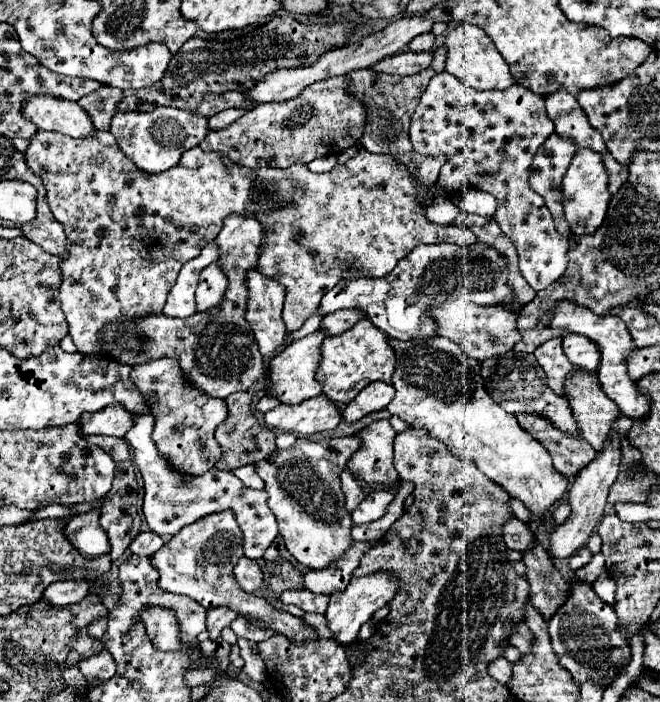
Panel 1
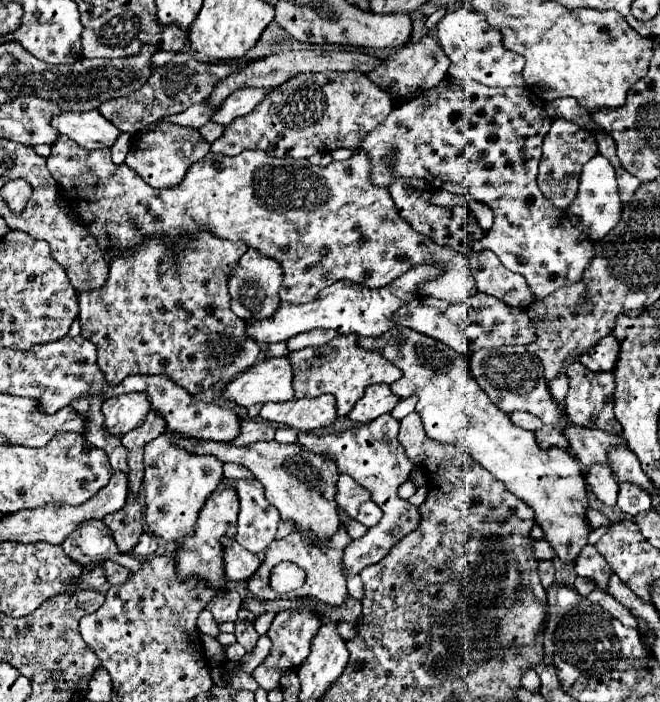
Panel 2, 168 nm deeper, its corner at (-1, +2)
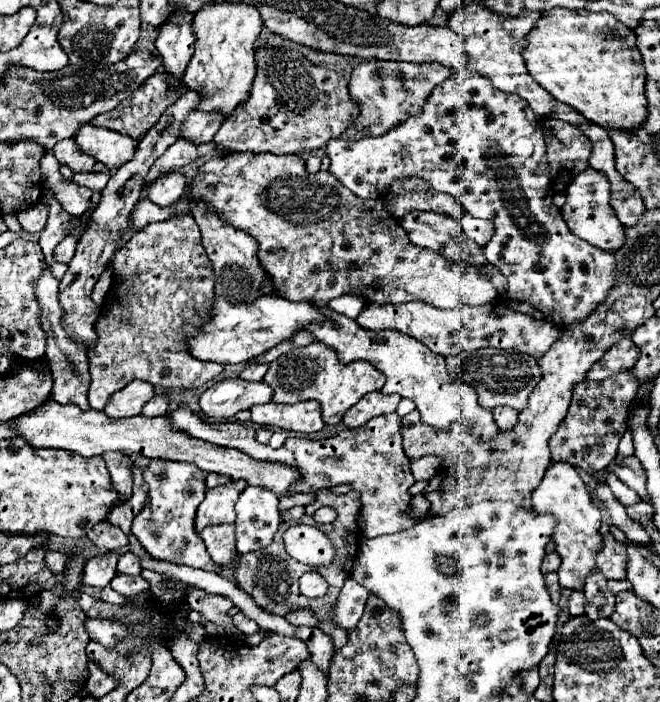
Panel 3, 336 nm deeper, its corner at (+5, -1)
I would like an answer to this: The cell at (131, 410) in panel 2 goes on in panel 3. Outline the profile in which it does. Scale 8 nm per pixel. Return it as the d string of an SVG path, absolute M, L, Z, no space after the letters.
M133 380L121 392L113 394L105 406L105 414L109 418L127 418L141 414L141 408L155 396L153 386L143 380Z

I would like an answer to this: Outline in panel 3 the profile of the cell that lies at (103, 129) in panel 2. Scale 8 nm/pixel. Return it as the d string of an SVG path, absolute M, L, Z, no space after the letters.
M91 124L79 128L75 142L85 154L93 156L97 162L103 162L109 170L121 168L125 162L133 158L137 150L137 142L133 138L117 134L113 130L93 128Z

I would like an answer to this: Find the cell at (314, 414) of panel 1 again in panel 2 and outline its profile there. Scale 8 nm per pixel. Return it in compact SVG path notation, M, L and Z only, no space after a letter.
M323 395L315 399L293 399L287 403L265 403L259 417L299 431L327 427L337 419L335 397Z

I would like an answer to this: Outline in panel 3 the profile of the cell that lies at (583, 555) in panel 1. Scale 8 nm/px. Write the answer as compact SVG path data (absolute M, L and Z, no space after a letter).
M601 570L585 580L585 616L589 620L609 618L615 608L615 596L607 590L607 580Z

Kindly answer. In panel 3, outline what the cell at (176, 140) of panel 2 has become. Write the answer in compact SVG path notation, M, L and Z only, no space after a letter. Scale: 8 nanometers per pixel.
M169 172L165 176L159 176L153 184L147 186L147 198L157 206L165 208L175 204L183 194L183 190L185 190L185 176L179 172Z

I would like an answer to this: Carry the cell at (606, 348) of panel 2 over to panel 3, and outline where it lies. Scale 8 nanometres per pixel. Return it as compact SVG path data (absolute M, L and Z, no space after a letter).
M625 338L625 340L619 340L613 348L609 348L609 352L589 370L587 378L605 380L607 376L633 368L635 362L637 362L637 346L633 346L633 340Z

